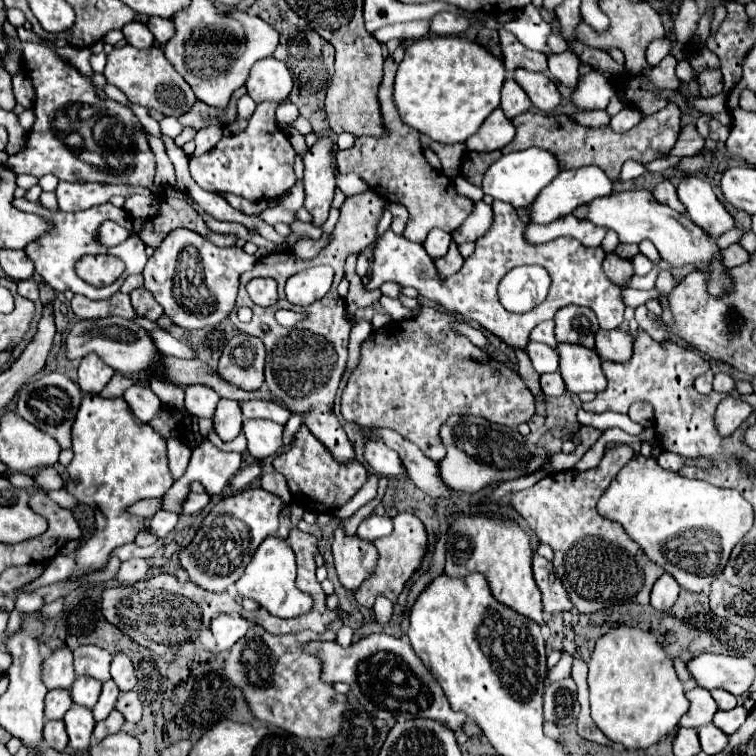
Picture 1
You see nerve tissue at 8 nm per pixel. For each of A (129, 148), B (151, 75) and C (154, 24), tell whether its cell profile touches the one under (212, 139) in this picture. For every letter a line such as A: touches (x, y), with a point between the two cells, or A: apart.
A: apart
B: apart
C: apart

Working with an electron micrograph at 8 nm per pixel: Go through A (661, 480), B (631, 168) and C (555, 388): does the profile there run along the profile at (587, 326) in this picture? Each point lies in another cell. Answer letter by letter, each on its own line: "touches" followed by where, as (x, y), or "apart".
A: apart
B: apart
C: apart

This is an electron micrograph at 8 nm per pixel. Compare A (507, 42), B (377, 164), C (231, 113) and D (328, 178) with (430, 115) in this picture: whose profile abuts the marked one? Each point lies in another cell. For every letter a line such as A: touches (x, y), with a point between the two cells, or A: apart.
A: touches (504, 67)
B: touches (394, 105)
C: apart
D: apart

